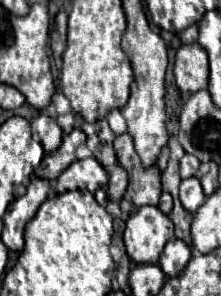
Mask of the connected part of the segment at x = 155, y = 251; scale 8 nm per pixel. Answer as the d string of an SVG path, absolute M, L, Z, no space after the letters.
M140 207L126 221L124 245L130 261L136 265L158 263L164 245L172 239L174 225L158 207Z

